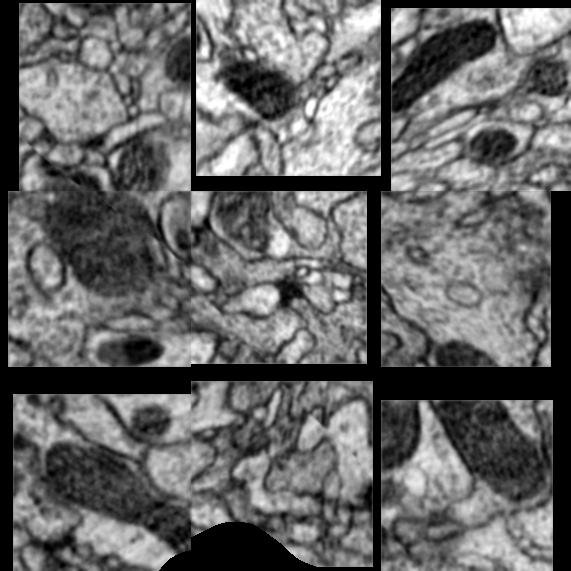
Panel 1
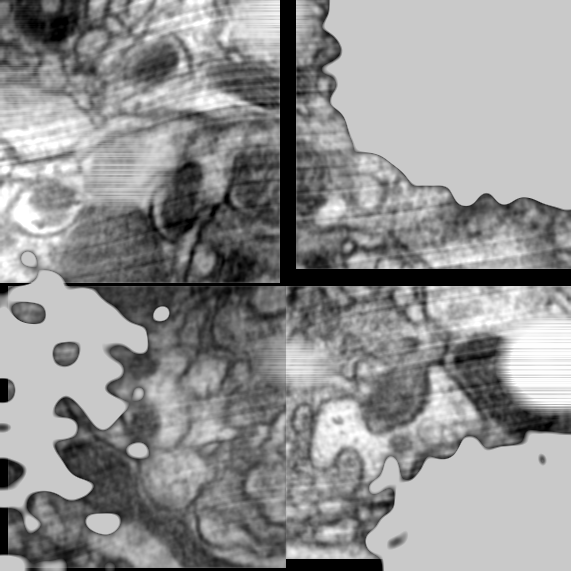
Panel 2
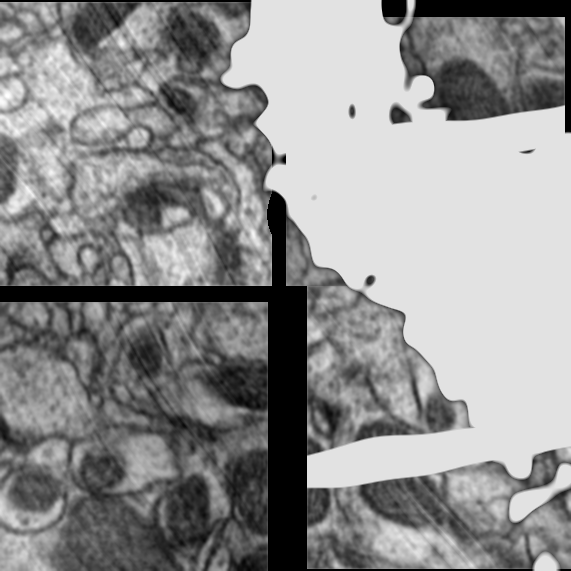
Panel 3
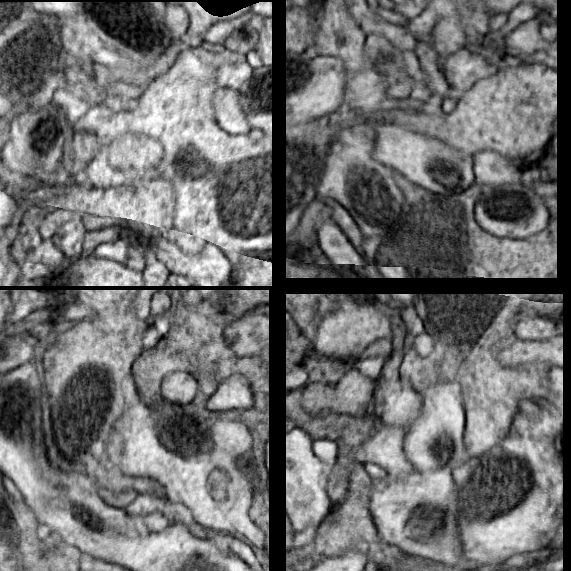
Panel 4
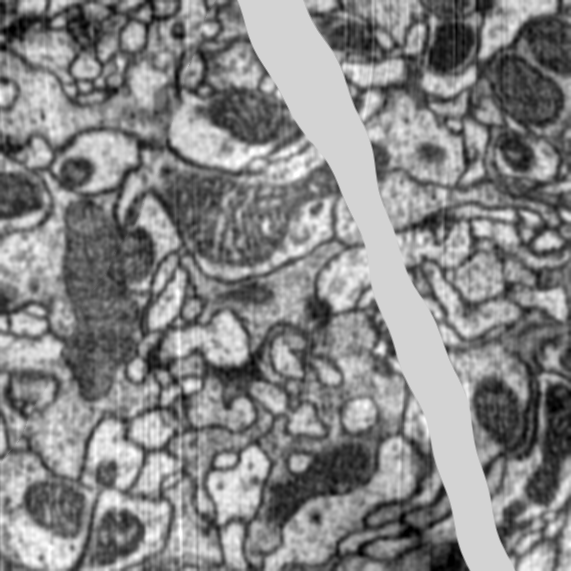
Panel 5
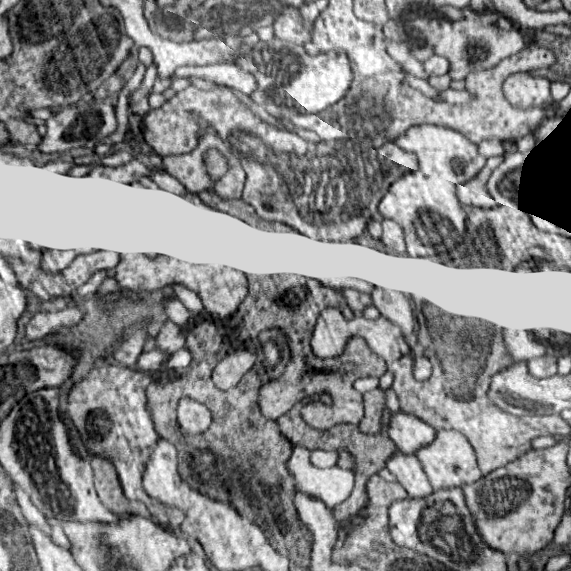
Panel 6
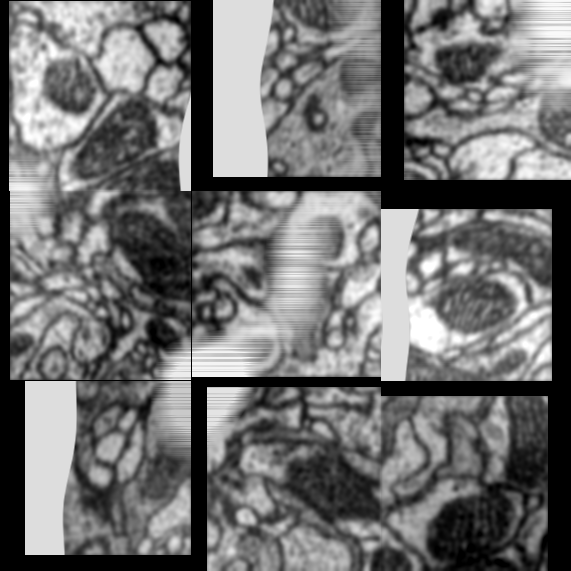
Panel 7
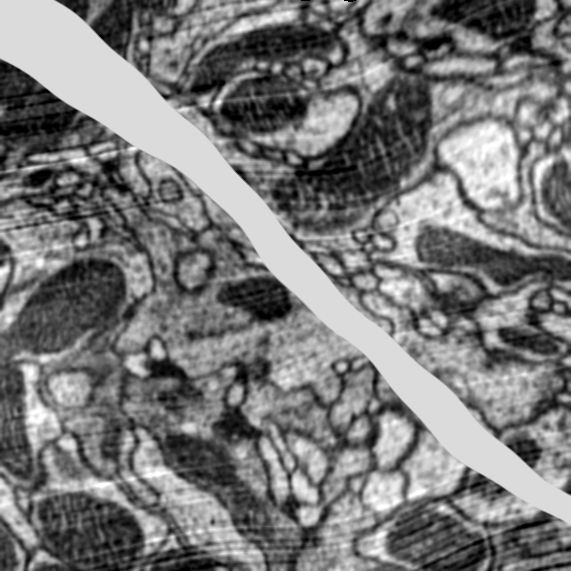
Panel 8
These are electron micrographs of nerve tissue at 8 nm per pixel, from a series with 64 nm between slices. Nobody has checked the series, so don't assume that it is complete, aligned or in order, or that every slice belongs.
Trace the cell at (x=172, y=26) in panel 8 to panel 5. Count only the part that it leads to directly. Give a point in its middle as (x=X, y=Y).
(x=416, y=37)

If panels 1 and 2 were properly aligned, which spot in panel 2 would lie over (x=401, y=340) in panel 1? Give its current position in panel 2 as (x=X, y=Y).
(x=419, y=342)

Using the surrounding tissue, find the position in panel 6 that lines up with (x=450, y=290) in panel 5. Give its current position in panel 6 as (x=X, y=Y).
(x=146, y=315)

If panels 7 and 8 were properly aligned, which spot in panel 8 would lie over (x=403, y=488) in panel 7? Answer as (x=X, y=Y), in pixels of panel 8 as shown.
(x=151, y=492)

